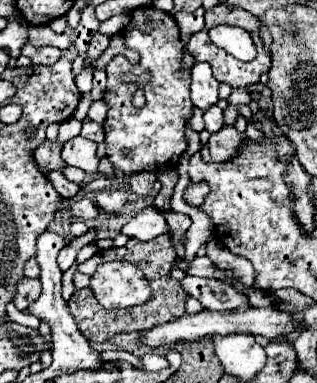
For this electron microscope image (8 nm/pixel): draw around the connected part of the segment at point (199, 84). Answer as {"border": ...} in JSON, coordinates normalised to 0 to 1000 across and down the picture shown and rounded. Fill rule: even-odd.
{"border":[[[625,162],[599,183],[599,256],[612,277],[650,287],[688,261],[688,209],[669,198],[669,183],[650,162]]]}

